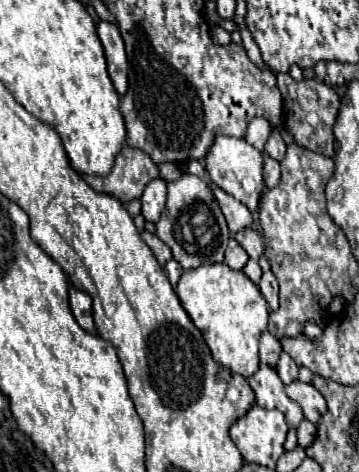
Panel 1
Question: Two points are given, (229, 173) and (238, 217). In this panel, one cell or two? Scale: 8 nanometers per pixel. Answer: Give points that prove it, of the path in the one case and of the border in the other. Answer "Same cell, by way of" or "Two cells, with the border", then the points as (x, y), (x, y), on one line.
Two cells, with the border (209, 181), (213, 181), (227, 194), (245, 204), (252, 213)

